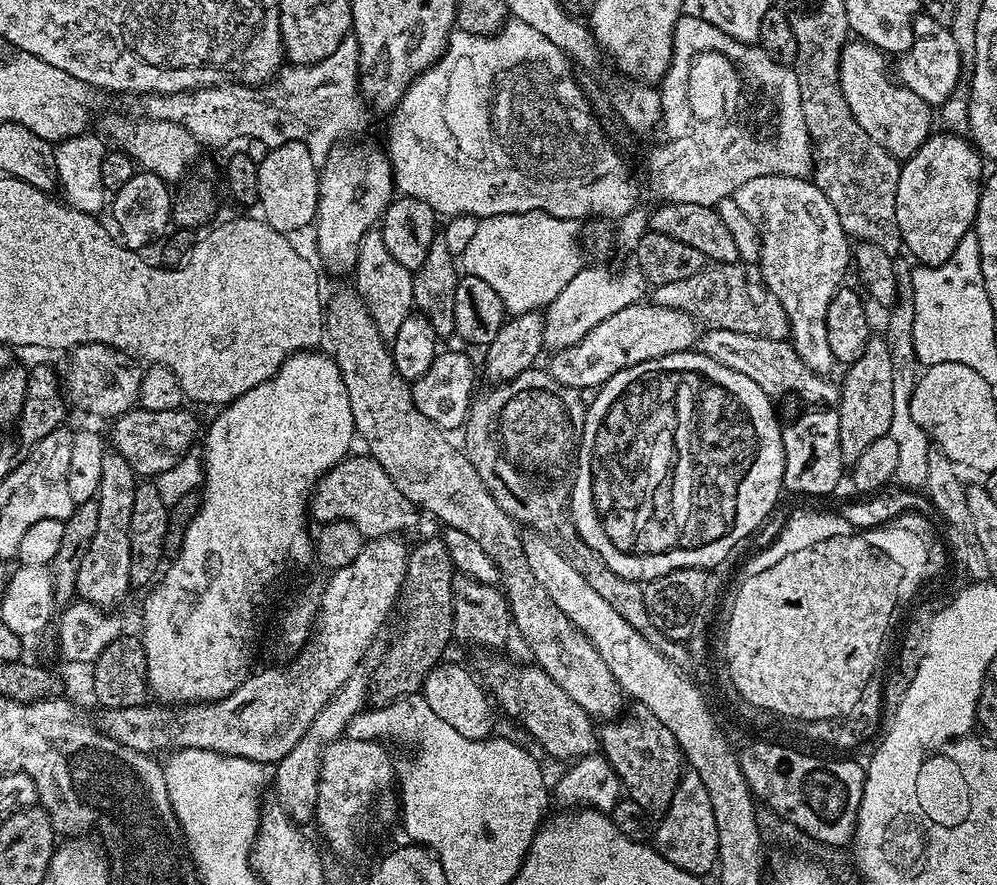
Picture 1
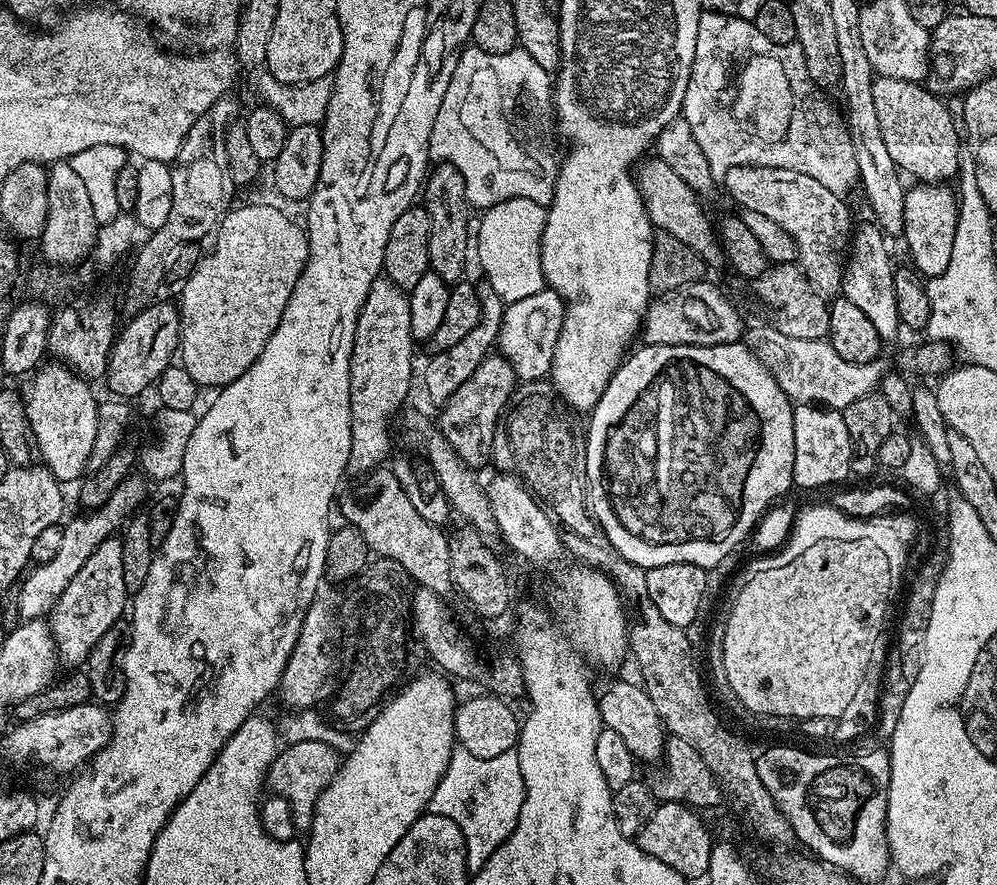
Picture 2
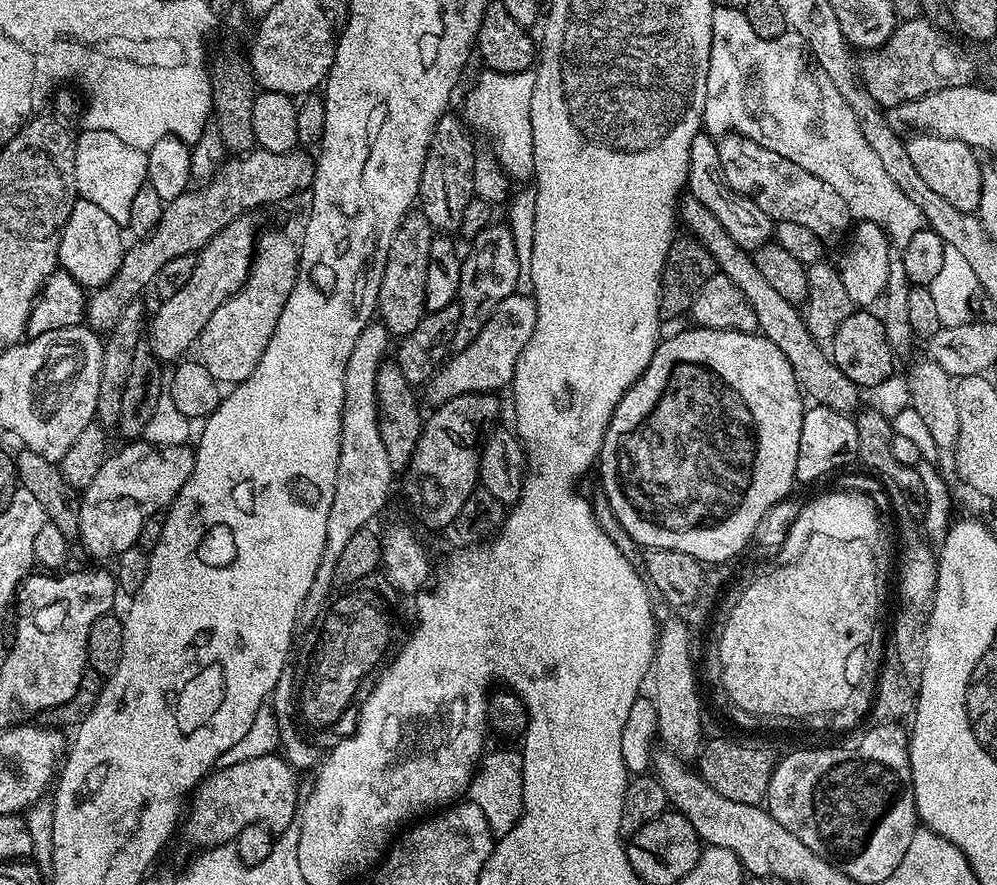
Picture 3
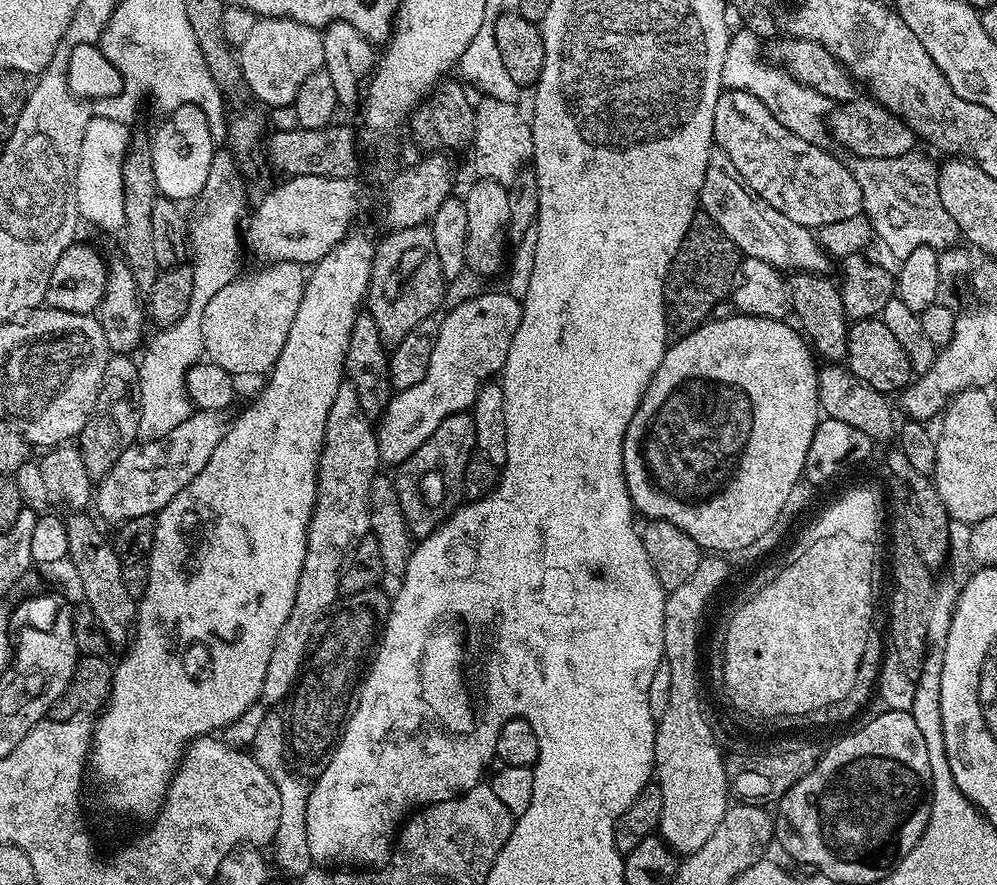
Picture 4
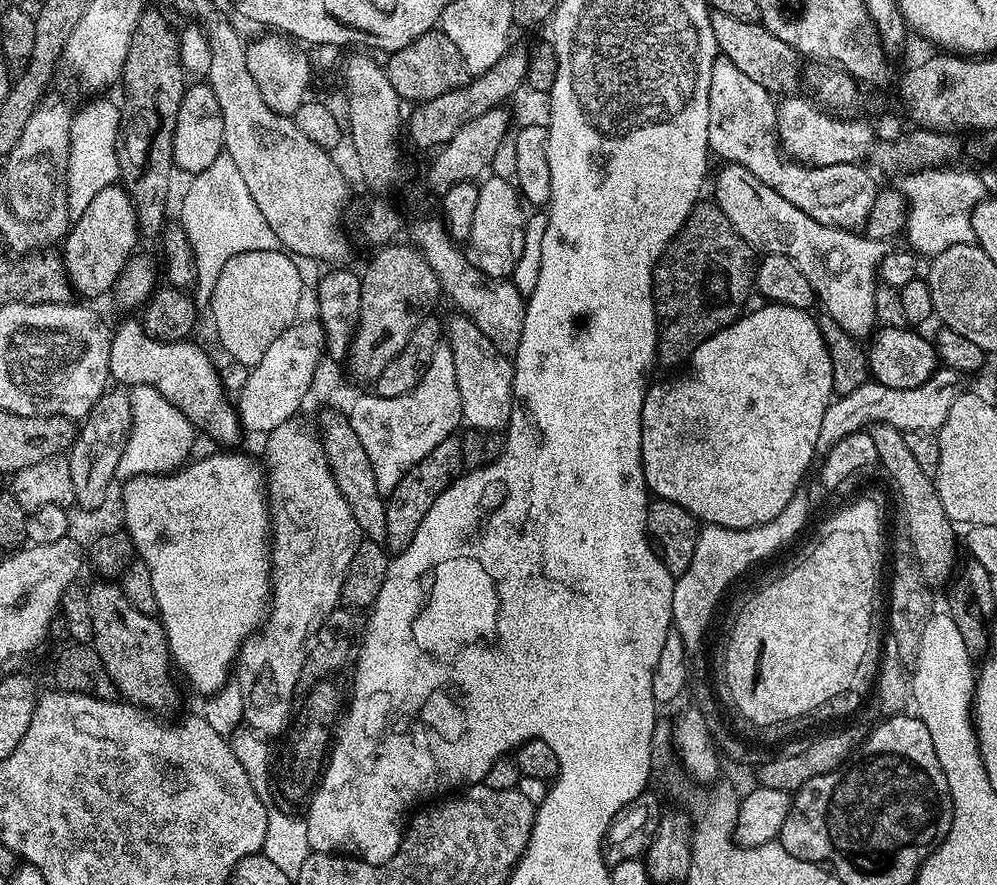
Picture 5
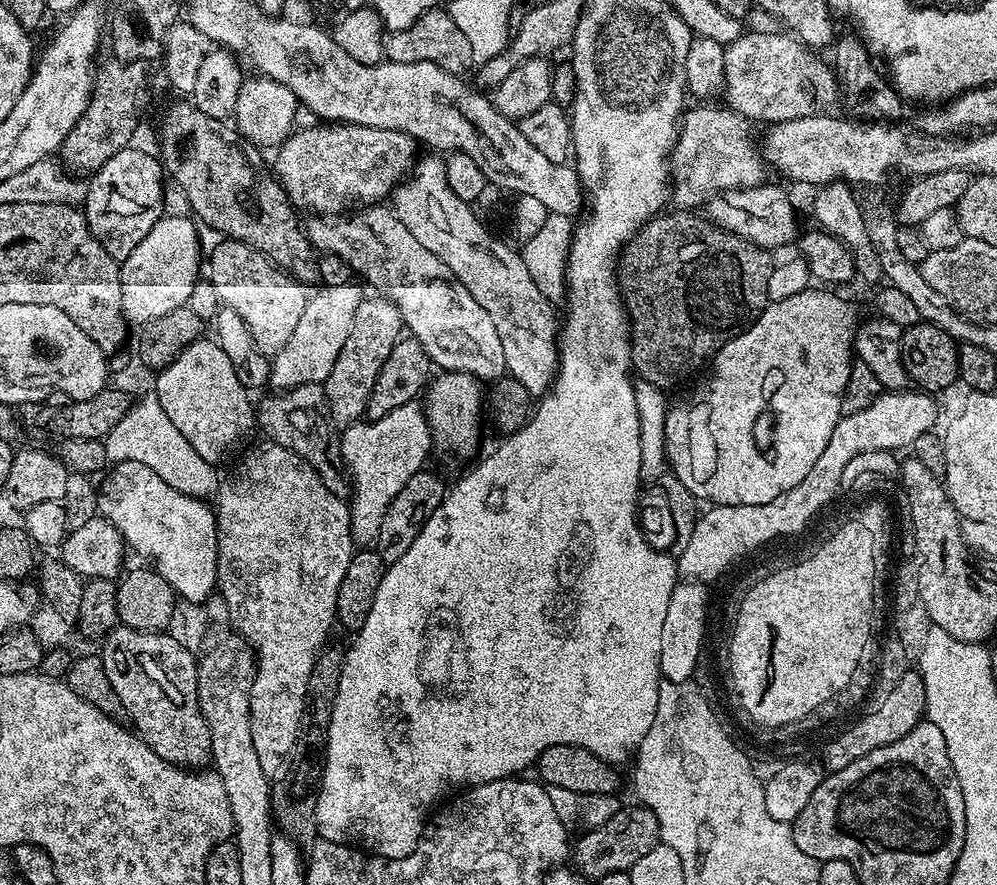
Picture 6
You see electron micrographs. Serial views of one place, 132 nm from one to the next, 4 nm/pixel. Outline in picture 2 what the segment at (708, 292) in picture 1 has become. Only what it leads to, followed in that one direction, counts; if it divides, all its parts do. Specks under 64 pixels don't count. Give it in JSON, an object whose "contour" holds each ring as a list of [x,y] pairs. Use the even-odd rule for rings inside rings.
{"contour":[[[799,263],[772,264],[768,271],[755,281],[756,296],[772,311],[771,323],[790,338],[823,340],[827,337],[830,326],[830,304],[816,291],[814,285],[806,278]]]}

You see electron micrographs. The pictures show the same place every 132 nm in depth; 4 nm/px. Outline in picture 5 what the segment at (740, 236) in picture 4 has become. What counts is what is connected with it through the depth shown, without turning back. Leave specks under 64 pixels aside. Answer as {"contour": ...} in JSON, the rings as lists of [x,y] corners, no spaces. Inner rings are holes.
{"contour":[[[725,163],[723,167],[724,169],[716,176],[714,203],[722,210],[722,214],[726,214],[726,218],[730,218],[730,226],[734,226],[738,234],[742,234],[742,238],[752,249],[764,254],[777,252],[788,255],[791,262],[799,268],[800,274],[809,279],[810,286],[815,292],[815,299],[820,304],[824,303],[823,311],[832,320],[836,320],[851,336],[865,338],[864,336],[869,335],[868,337],[871,337],[878,324],[874,310],[874,294],[878,283],[881,245],[877,241],[868,239],[867,235],[859,231],[826,226],[810,218],[810,214],[802,214],[798,206],[786,202],[782,194],[770,190],[766,182],[754,178],[754,174],[750,174],[750,170],[746,170],[740,164]]]}

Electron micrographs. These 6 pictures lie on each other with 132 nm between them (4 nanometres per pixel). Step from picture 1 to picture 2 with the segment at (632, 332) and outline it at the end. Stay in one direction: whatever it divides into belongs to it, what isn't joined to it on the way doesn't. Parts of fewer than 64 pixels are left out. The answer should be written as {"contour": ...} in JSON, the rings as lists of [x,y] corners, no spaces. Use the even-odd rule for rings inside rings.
{"contour":[[[703,280],[651,301],[644,316],[642,338],[654,345],[726,345],[739,343],[745,329],[746,322],[731,300],[710,280]]]}

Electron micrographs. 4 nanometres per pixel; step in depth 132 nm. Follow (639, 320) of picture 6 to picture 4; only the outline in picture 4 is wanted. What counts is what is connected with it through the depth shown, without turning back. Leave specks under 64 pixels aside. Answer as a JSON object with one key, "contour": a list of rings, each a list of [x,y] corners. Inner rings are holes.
{"contour":[[[693,223],[692,229],[685,234],[678,254],[668,267],[668,278],[664,281],[668,323],[680,334],[699,328],[723,300],[729,299],[742,259],[742,253],[736,249],[734,242],[730,242],[730,238],[726,238],[726,234],[722,234],[715,224],[700,223]]]}

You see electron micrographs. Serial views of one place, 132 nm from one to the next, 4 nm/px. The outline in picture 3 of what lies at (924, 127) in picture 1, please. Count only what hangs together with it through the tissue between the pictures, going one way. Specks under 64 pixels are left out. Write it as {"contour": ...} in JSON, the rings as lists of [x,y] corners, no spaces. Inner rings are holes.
{"contour":[[[912,134],[906,140],[910,162],[918,170],[922,182],[934,190],[934,194],[946,198],[950,206],[956,206],[962,212],[975,213],[980,206],[981,161],[976,161],[977,153],[966,142],[954,138],[942,138],[931,134]]]}

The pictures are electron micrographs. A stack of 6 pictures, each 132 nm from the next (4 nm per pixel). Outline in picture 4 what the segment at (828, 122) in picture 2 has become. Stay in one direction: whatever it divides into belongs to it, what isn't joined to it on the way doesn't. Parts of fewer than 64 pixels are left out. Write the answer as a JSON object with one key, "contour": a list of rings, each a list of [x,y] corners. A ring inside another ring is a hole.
{"contour":[[[743,30],[733,31],[728,41],[726,62],[722,62],[721,85],[728,90],[754,94],[754,98],[758,98],[758,102],[765,104],[770,114],[774,114],[774,118],[782,122],[782,126],[786,126],[794,134],[807,137],[816,116],[829,111],[830,102],[822,94],[818,94],[818,90],[798,83],[790,73],[775,63],[767,59],[760,60],[760,48],[762,48],[761,41],[757,40],[754,34]],[[909,154],[898,158],[866,158],[865,160],[856,158],[850,164],[852,174],[862,190],[863,215],[867,216],[871,222],[875,239],[884,243],[885,250],[896,262],[904,260],[906,254],[910,254],[913,250],[918,250],[918,246],[930,246],[937,250],[953,247],[960,236],[954,218],[946,214],[946,206],[942,206],[938,198],[937,165],[935,163],[932,165],[924,156],[916,155]]]}

